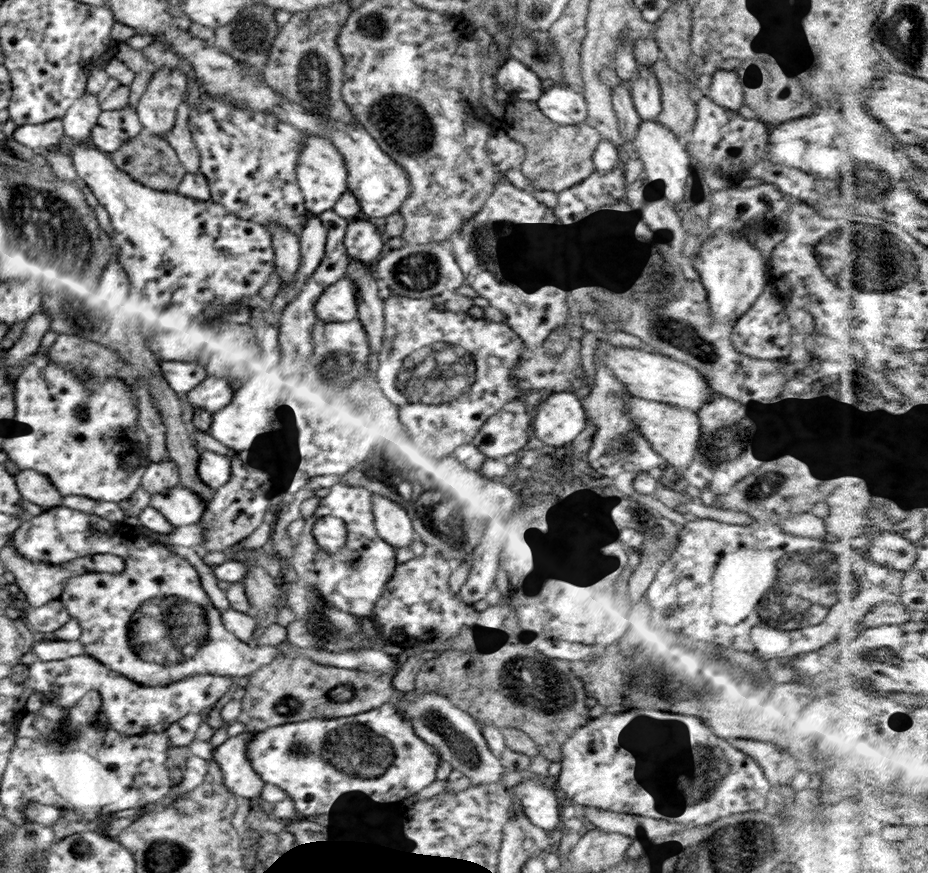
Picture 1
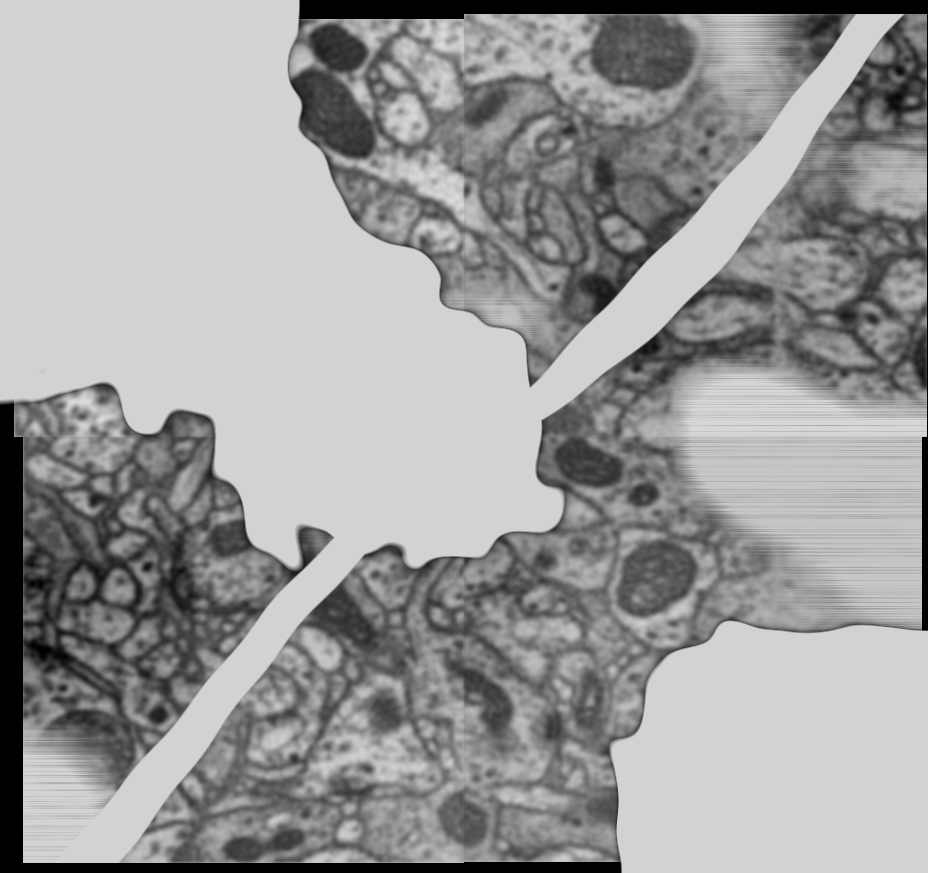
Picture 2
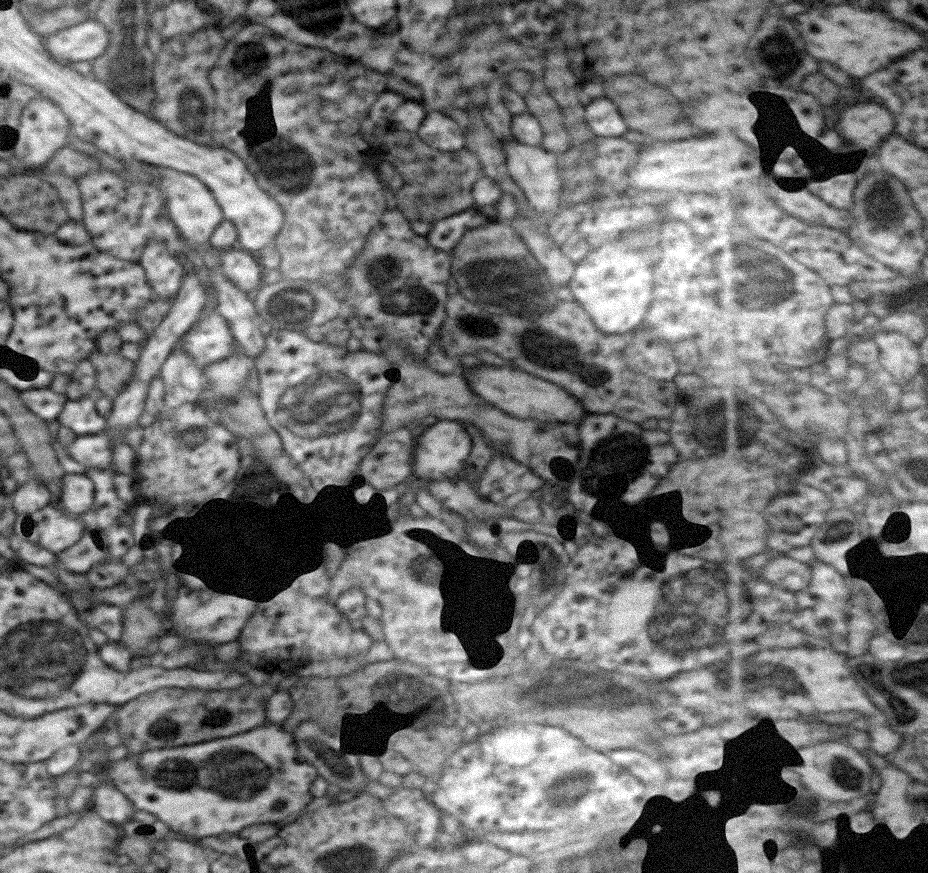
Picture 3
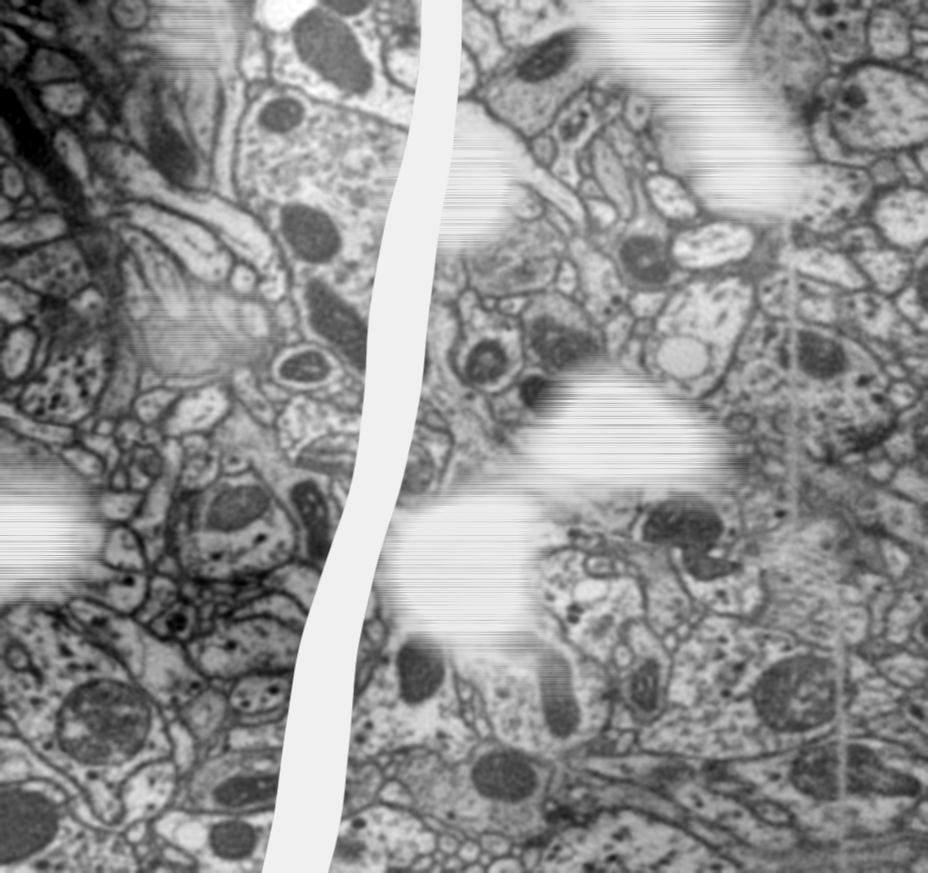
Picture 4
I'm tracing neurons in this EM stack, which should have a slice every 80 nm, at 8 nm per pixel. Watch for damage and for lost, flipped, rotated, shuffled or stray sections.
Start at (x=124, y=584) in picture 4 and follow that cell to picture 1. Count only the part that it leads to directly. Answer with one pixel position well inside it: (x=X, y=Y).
(x=182, y=507)

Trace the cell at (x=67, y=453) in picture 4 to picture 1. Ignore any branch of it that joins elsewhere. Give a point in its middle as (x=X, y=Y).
(x=181, y=377)

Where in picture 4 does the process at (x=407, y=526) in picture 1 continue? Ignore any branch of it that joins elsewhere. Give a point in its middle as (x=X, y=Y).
(x=302, y=581)

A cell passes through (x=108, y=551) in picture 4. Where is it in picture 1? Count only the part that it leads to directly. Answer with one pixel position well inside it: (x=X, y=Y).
(x=214, y=468)

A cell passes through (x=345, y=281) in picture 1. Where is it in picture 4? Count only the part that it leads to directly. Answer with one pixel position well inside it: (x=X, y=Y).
(x=202, y=408)

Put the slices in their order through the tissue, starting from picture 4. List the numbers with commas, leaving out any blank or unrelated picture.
4, 2, 3, 1

